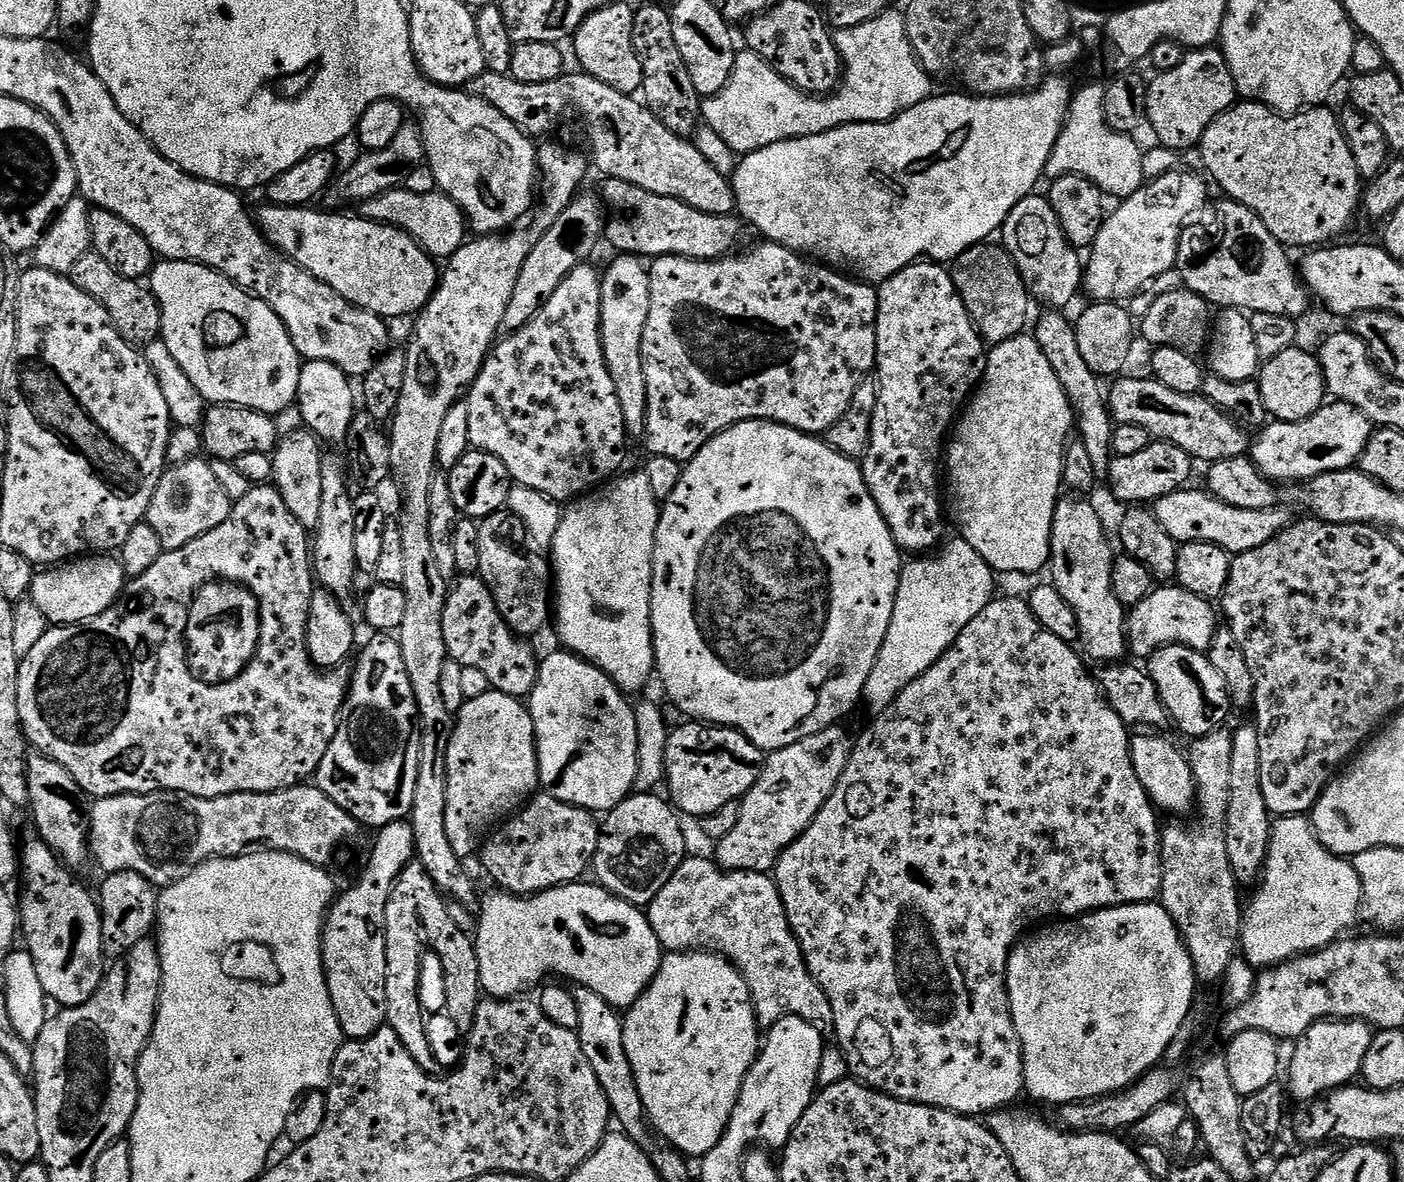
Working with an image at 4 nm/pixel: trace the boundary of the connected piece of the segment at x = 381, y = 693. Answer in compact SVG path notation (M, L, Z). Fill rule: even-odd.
M372 638L356 664L356 676L351 677L346 697L347 711L340 717L334 738L326 750L326 758L318 766L314 777L315 787L322 790L346 814L353 816L365 829L379 830L399 820L408 820L414 806L414 786L418 786L418 758L422 754L422 734L413 701L408 695L406 662L402 662L399 639Z

